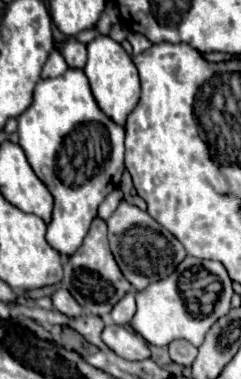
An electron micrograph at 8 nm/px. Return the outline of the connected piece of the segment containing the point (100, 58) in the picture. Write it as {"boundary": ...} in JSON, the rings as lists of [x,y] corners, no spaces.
{"boundary":[[[98,34],[88,44],[88,62],[86,62],[84,74],[90,80],[92,94],[94,94],[96,102],[98,102],[98,106],[102,108],[102,112],[106,116],[110,116],[114,122],[124,126],[126,116],[134,110],[134,106],[138,104],[138,98],[140,98],[138,70],[136,70],[132,58],[126,54],[126,50],[116,40],[112,40],[110,36]]]}

